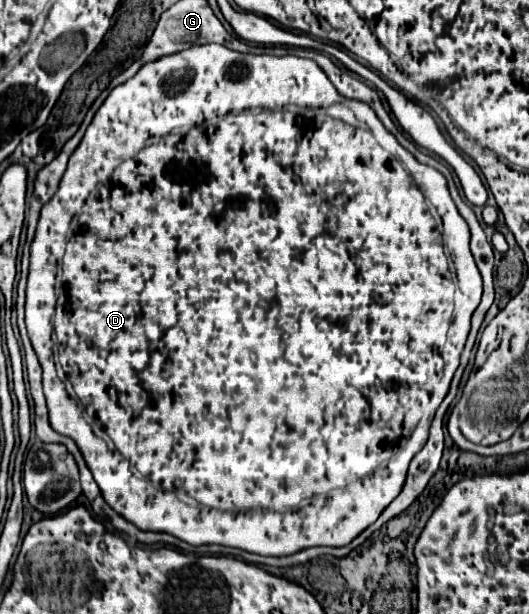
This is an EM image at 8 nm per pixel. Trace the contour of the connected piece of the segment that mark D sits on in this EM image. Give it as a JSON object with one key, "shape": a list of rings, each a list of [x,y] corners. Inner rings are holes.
{"shape":[[[207,44],[207,46],[191,46],[191,48],[187,48],[187,50],[183,50],[183,52],[177,52],[177,54],[171,54],[171,56],[165,56],[165,58],[161,58],[161,60],[155,60],[155,62],[151,62],[151,64],[145,64],[145,66],[141,66],[141,70],[139,70],[139,72],[137,72],[137,74],[135,74],[135,76],[133,76],[133,78],[129,78],[129,80],[127,80],[127,82],[123,82],[123,84],[119,84],[119,86],[117,86],[117,88],[113,88],[113,90],[111,90],[111,94],[109,94],[109,96],[107,96],[107,100],[105,100],[105,102],[103,102],[103,104],[101,104],[101,108],[99,108],[99,110],[97,110],[97,114],[95,114],[95,116],[93,116],[93,122],[91,122],[91,124],[89,124],[89,128],[87,128],[87,132],[85,132],[85,136],[83,136],[83,140],[81,140],[81,144],[79,144],[79,146],[77,146],[77,150],[75,150],[75,152],[73,152],[73,156],[71,156],[71,160],[69,160],[69,164],[67,164],[67,170],[65,170],[65,174],[63,174],[63,180],[61,180],[61,184],[59,184],[59,190],[57,190],[57,194],[55,194],[55,196],[53,196],[53,200],[51,200],[51,202],[47,202],[47,204],[45,204],[45,206],[43,206],[43,210],[41,210],[41,218],[39,218],[39,224],[37,224],[37,232],[35,232],[35,237],[34,237],[34,240],[33,240],[33,242],[32,242],[32,243],[31,243],[31,258],[29,258],[29,278],[27,278],[27,302],[25,302],[25,322],[27,322],[27,332],[29,332],[29,338],[31,338],[31,344],[33,344],[33,350],[35,350],[35,354],[37,354],[37,358],[39,358],[39,364],[41,364],[41,368],[43,368],[43,390],[45,390],[45,398],[47,398],[47,408],[49,408],[49,424],[51,424],[51,428],[53,428],[53,430],[55,430],[55,432],[59,432],[59,434],[63,434],[63,436],[69,436],[69,438],[71,438],[71,440],[73,440],[73,442],[75,442],[75,444],[77,444],[77,446],[79,446],[79,450],[81,450],[81,454],[83,454],[83,458],[85,458],[85,462],[87,462],[87,466],[89,466],[89,470],[91,470],[91,474],[93,474],[93,478],[95,478],[95,482],[97,482],[97,486],[99,486],[99,490],[101,490],[101,494],[103,494],[103,500],[105,500],[105,502],[107,502],[107,504],[109,504],[109,506],[111,506],[111,508],[113,508],[113,510],[115,510],[115,512],[117,512],[117,514],[119,514],[119,516],[123,516],[123,518],[125,518],[125,520],[129,520],[129,522],[131,522],[131,524],[135,524],[135,526],[137,526],[137,528],[139,528],[139,530],[151,530],[151,532],[165,532],[165,534],[171,534],[171,536],[175,536],[175,538],[179,538],[179,540],[183,540],[183,542],[187,542],[187,544],[193,544],[193,546],[201,546],[201,544],[219,544],[219,546],[231,546],[231,548],[239,548],[239,550],[247,550],[247,552],[251,552],[251,554],[261,554],[261,556],[289,556],[289,554],[295,554],[295,552],[301,552],[301,550],[305,550],[305,548],[311,548],[311,546],[337,546],[337,548],[341,548],[341,546],[347,546],[347,544],[351,544],[351,540],[353,540],[353,538],[355,538],[355,536],[359,536],[359,534],[361,534],[361,532],[363,532],[363,530],[365,530],[365,528],[367,528],[367,526],[371,526],[371,524],[373,524],[373,522],[375,522],[375,520],[377,520],[377,518],[379,518],[379,514],[381,514],[381,512],[383,512],[383,510],[385,510],[385,508],[387,508],[387,506],[389,506],[389,504],[391,504],[391,502],[393,502],[393,500],[395,500],[395,498],[397,498],[397,496],[399,496],[399,492],[401,492],[401,488],[403,488],[403,484],[405,484],[405,476],[407,476],[407,466],[409,466],[409,462],[411,462],[411,450],[413,450],[413,456],[415,456],[415,454],[417,454],[417,452],[419,452],[419,450],[421,450],[421,448],[423,448],[423,444],[425,444],[425,442],[427,442],[427,439],[428,439],[428,436],[429,436],[429,426],[431,426],[431,420],[433,420],[433,416],[435,416],[435,410],[437,410],[437,408],[439,408],[439,404],[441,404],[441,402],[443,402],[443,398],[445,398],[445,396],[447,396],[447,393],[448,393],[448,392],[449,392],[449,386],[450,386],[450,384],[451,384],[451,381],[452,381],[452,378],[453,378],[453,376],[454,376],[454,373],[455,373],[455,371],[456,371],[456,369],[457,369],[457,368],[458,368],[458,366],[459,366],[459,363],[460,363],[460,356],[461,356],[461,353],[462,353],[462,351],[463,351],[463,349],[464,349],[464,346],[465,346],[465,342],[466,342],[466,340],[467,340],[467,337],[468,337],[468,334],[469,334],[469,331],[470,331],[470,327],[471,327],[471,326],[470,326],[470,325],[471,325],[471,317],[472,317],[472,314],[473,314],[473,312],[474,312],[474,311],[475,311],[475,310],[476,310],[476,308],[477,308],[477,307],[478,307],[478,305],[479,305],[479,303],[480,303],[480,301],[481,301],[481,286],[483,286],[483,284],[481,284],[481,274],[480,274],[480,272],[479,272],[479,270],[477,270],[477,266],[475,266],[475,260],[473,260],[473,254],[471,254],[471,250],[469,250],[469,228],[467,228],[467,222],[465,222],[465,220],[463,220],[463,218],[461,218],[461,216],[459,216],[459,212],[457,212],[457,208],[455,208],[455,202],[453,202],[453,200],[451,200],[451,196],[449,196],[449,190],[447,190],[447,180],[445,180],[445,178],[443,178],[443,174],[439,174],[439,172],[437,172],[437,170],[435,170],[435,168],[431,168],[431,166],[425,166],[425,164],[419,164],[419,162],[417,162],[417,160],[415,160],[415,156],[413,156],[413,154],[411,154],[411,152],[407,152],[407,150],[405,150],[405,148],[403,148],[403,146],[401,146],[401,144],[399,144],[399,142],[398,142],[398,141],[397,141],[397,139],[396,139],[396,138],[395,138],[395,136],[393,136],[393,135],[392,135],[392,134],[391,134],[391,133],[390,133],[390,132],[389,132],[389,131],[388,131],[388,130],[387,130],[387,129],[386,129],[386,128],[385,128],[385,127],[384,127],[384,125],[383,125],[383,123],[382,123],[382,122],[381,122],[381,121],[380,121],[380,120],[379,120],[379,118],[378,118],[378,117],[377,117],[377,115],[376,115],[376,114],[375,114],[375,112],[374,112],[374,110],[373,110],[373,109],[372,109],[372,108],[371,108],[371,107],[370,107],[370,106],[369,106],[369,105],[368,105],[368,104],[365,104],[365,103],[364,103],[364,102],[361,102],[361,101],[359,101],[359,100],[354,100],[354,99],[347,99],[347,98],[343,98],[343,96],[341,96],[341,94],[339,94],[339,92],[337,92],[337,90],[335,90],[335,86],[333,86],[333,84],[331,84],[331,82],[329,82],[329,78],[327,78],[327,76],[325,76],[325,72],[323,72],[323,70],[321,70],[321,68],[319,68],[319,66],[317,66],[317,64],[315,64],[315,62],[313,62],[313,60],[305,60],[305,58],[297,58],[297,56],[283,56],[283,58],[277,58],[277,56],[255,56],[255,54],[239,54],[239,52],[233,52],[233,50],[229,50],[229,48],[225,48],[225,46],[221,46],[221,44]],[[61,258],[63,258],[63,278],[61,278],[61,284],[63,284],[63,290],[65,290],[65,292],[63,292],[63,294],[65,294],[65,304],[63,304],[63,313],[56,313],[56,314],[55,314],[55,300],[57,300],[57,294],[55,294],[55,292],[53,292],[53,290],[55,290],[55,272],[57,272],[57,262],[59,262],[59,260],[61,260]],[[51,332],[53,332],[53,334],[52,334],[52,342],[53,342],[53,347],[52,347],[52,352],[53,352],[53,355],[54,355],[54,359],[55,359],[55,361],[56,361],[56,362],[57,362],[57,368],[58,368],[58,372],[62,372],[62,371],[63,371],[63,372],[64,372],[64,373],[65,373],[65,374],[67,374],[67,378],[68,378],[68,382],[71,382],[71,384],[73,384],[73,388],[75,388],[75,392],[77,392],[77,397],[78,397],[78,399],[79,399],[79,402],[81,402],[81,406],[79,406],[79,404],[77,404],[77,402],[75,402],[75,400],[71,400],[71,398],[69,398],[69,394],[67,394],[67,392],[65,392],[65,384],[63,384],[63,382],[61,382],[61,380],[59,380],[59,378],[57,378],[57,376],[55,376],[55,362],[53,362],[53,356],[51,356]],[[79,410],[83,410],[83,412],[85,412],[85,414],[87,414],[87,416],[89,416],[89,418],[91,418],[91,420],[93,420],[93,422],[95,422],[95,424],[97,424],[97,426],[99,426],[99,428],[101,428],[101,432],[105,432],[105,434],[107,434],[107,438],[109,438],[109,440],[105,440],[105,438],[99,438],[99,436],[97,436],[97,434],[95,434],[95,432],[93,432],[93,428],[91,428],[91,424],[89,424],[89,422],[87,422],[87,420],[85,420],[85,416],[83,416],[83,412],[79,412]]]}

